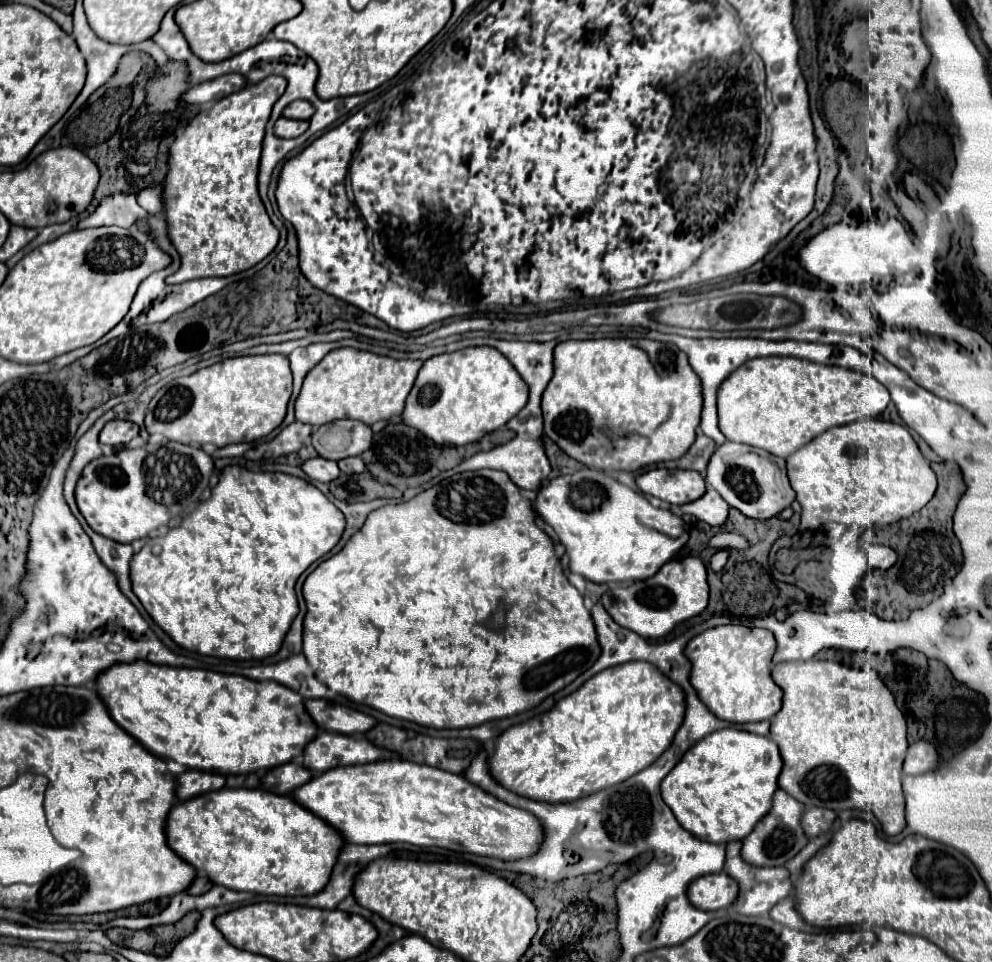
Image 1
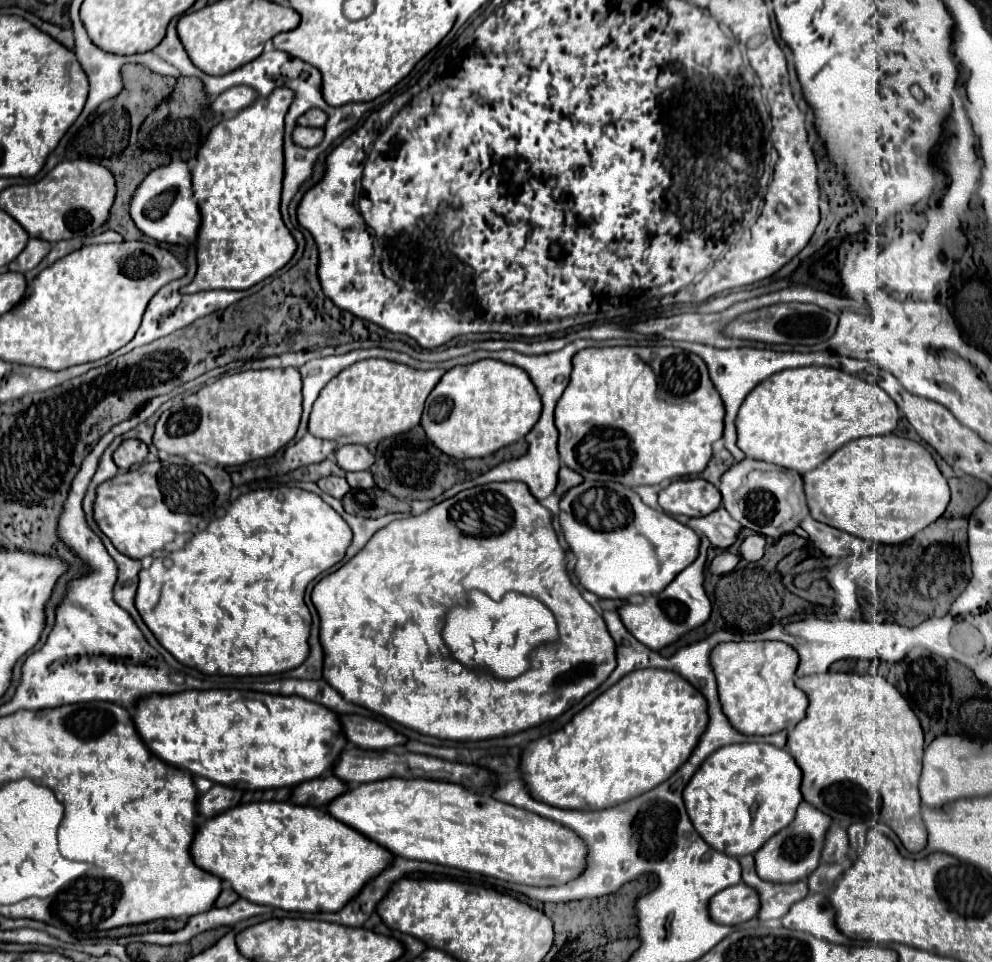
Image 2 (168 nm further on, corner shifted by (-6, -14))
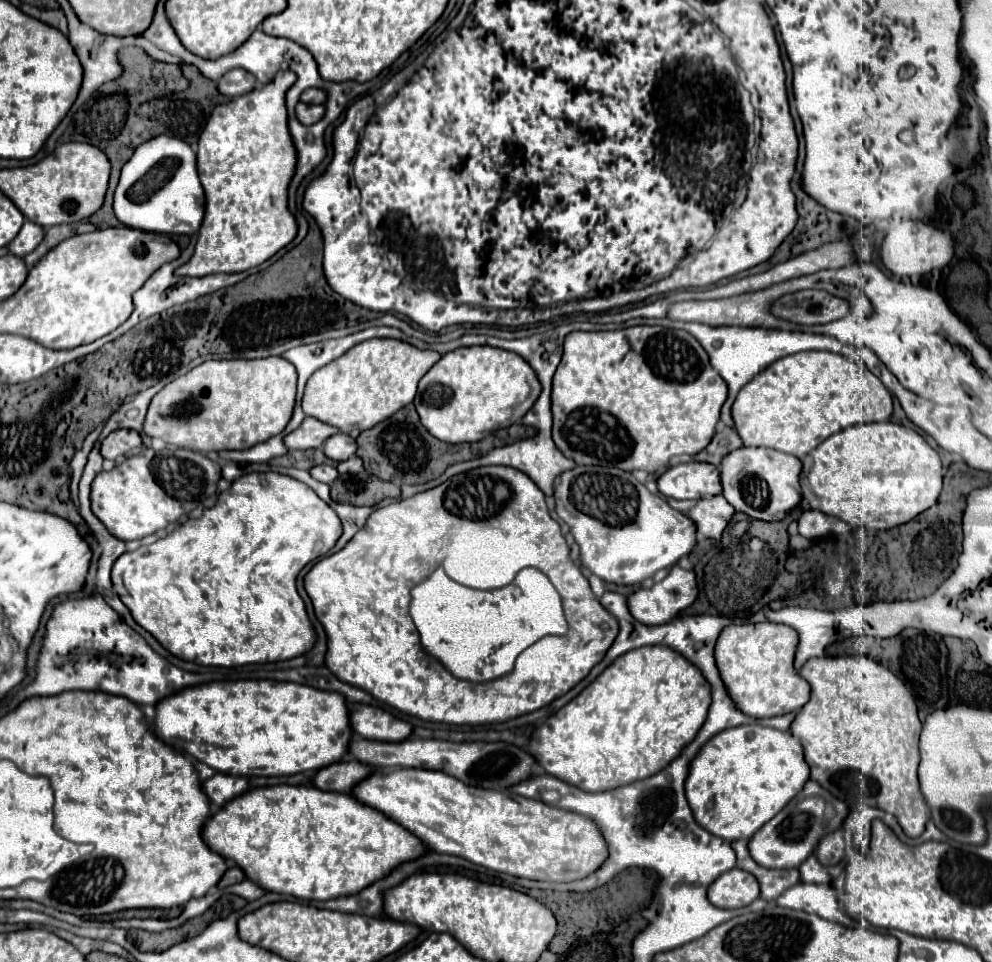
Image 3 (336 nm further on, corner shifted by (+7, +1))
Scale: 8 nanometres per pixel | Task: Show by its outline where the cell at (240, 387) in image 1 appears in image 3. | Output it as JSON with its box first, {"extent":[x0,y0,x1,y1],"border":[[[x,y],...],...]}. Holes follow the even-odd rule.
{"extent":[144,357,296,451],"border":[[[284,357],[204,361],[150,401],[144,433],[192,451],[250,449],[284,431],[294,403],[296,373]]]}

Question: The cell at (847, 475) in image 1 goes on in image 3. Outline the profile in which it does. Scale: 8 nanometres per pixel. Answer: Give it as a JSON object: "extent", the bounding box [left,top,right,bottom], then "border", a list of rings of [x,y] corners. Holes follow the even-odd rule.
{"extent":[802,423,942,529],"border":[[[896,423],[848,427],[802,459],[802,497],[806,503],[852,527],[892,529],[930,509],[942,491],[942,461],[914,429]]]}

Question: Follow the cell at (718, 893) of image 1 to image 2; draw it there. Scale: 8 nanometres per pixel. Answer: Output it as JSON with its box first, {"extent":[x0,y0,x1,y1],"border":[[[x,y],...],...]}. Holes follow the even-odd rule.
{"extent":[709,884,759,924],"border":[[[741,884],[717,892],[709,900],[709,916],[719,924],[741,924],[759,912],[759,896],[753,888]]]}

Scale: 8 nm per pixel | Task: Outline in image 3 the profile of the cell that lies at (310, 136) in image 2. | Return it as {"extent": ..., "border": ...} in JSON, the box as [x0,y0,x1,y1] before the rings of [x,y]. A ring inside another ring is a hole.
{"extent":[296,103,324,125],"border":[[[298,103],[296,107],[296,115],[300,119],[300,123],[304,125],[314,125],[324,117],[324,105],[310,105],[310,103]]]}

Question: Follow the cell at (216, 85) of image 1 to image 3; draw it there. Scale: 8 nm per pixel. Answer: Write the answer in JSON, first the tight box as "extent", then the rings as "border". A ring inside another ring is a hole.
{"extent":[218,69,256,97],"border":[[[232,69],[218,81],[220,93],[228,95],[228,97],[238,97],[242,93],[250,93],[254,87],[256,87],[256,77],[252,73],[248,73],[246,69]]]}

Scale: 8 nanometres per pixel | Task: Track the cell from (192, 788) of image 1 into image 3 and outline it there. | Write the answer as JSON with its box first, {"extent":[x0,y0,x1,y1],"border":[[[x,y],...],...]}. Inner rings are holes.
{"extent":[204,773,250,811],"border":[[[216,773],[212,779],[204,781],[204,791],[212,801],[212,811],[222,809],[228,801],[248,791],[250,781],[246,777],[232,777],[224,773]]]}

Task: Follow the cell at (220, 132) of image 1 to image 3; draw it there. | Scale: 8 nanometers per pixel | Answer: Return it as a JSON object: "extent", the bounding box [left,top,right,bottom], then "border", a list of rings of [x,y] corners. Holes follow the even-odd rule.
{"extent":[176,71,298,275],"border":[[[278,71],[274,81],[270,81],[268,85],[262,85],[262,87],[256,87],[254,91],[246,93],[246,95],[240,95],[236,99],[232,99],[230,103],[226,105],[218,105],[214,111],[212,111],[212,117],[210,121],[206,123],[200,139],[198,139],[198,173],[200,173],[200,181],[202,181],[202,187],[206,191],[206,213],[204,213],[204,221],[202,221],[202,227],[200,227],[200,233],[198,233],[198,243],[196,243],[196,249],[194,249],[194,255],[192,259],[178,267],[176,273],[178,275],[210,275],[210,273],[240,273],[240,271],[246,271],[246,269],[252,269],[252,267],[258,267],[260,263],[268,261],[272,255],[276,255],[282,247],[286,247],[288,243],[292,243],[292,239],[296,237],[298,233],[298,223],[296,223],[296,217],[290,213],[288,209],[288,187],[290,187],[290,181],[294,177],[294,169],[296,169],[296,159],[298,159],[298,153],[296,153],[296,147],[294,147],[294,141],[290,137],[290,129],[288,129],[288,109],[286,109],[286,91],[294,85],[296,81],[296,73],[292,71]]]}

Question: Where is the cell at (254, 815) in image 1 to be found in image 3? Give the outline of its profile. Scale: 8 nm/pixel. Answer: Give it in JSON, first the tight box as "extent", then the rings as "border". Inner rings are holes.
{"extent":[202,785,428,901],"border":[[[274,785],[252,789],[214,813],[204,825],[202,837],[212,851],[238,863],[246,877],[256,881],[262,889],[308,901],[328,901],[330,897],[358,893],[358,889],[366,889],[370,881],[378,881],[382,873],[390,873],[398,861],[410,861],[410,857],[418,857],[418,853],[428,853],[418,845],[418,837],[410,837],[406,829],[394,825],[394,821],[386,821],[386,817],[374,813],[374,809],[358,805],[354,797],[318,791],[312,785]]]}

